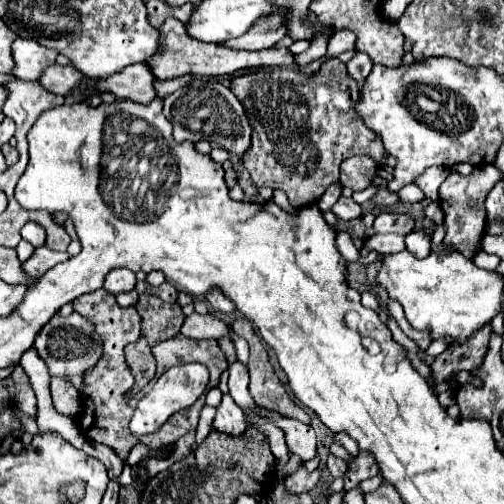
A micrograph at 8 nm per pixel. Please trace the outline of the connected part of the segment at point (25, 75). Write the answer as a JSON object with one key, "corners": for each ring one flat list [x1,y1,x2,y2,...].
{"corners":[[17,37,17,41,13,43,13,59,15,59,13,75,17,75,23,81,39,79,41,71,55,63,55,59,51,59,49,55,49,49,45,49,37,41,27,41,21,37]]}

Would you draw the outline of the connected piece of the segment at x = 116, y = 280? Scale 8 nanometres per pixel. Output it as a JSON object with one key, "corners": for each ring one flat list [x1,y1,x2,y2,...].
{"corners":[[115,269,111,271,107,277,105,277,105,289,113,295,117,293,127,293,127,291,133,291,135,289,135,273,129,271,129,269]]}

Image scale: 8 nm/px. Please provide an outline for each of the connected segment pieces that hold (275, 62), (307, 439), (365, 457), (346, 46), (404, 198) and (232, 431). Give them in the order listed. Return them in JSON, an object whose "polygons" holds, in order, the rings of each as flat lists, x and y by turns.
{"polygons":[[[177,19,165,21,165,25,159,31,161,31,163,41,161,41,159,51,149,59,149,67,151,67,153,75,161,81,175,79,185,73,207,75,207,77,231,75,231,73,247,69,247,67,293,67,293,69,299,69,299,65,295,65,295,55,287,47,279,47,279,49,273,47,273,49,263,49,263,51,239,51,239,49,229,49,225,45,217,45,217,43,193,41,193,37,189,37,189,33,185,33,185,23,181,23]],[[277,419,281,429,285,431,285,441,291,453,299,455,301,459,309,461,315,457,315,431,311,425,305,425,297,419]],[[359,453,357,459,353,461,353,465,345,473,345,489,353,489,363,479,369,479,375,475,377,475,377,461,373,461,373,457,369,457,369,453]],[[347,29,337,31,331,39,329,39,329,47,327,47,327,55,329,57,339,57,345,51,355,49,356,35]],[[415,184,406,185,397,192,398,197,402,202,417,203,425,198,424,193]],[[229,393,223,395,223,401,217,407,217,415,215,415,213,427,219,429,219,431,225,431,229,435,241,435,247,429,245,415,243,415,241,407,233,401,233,397]]]}

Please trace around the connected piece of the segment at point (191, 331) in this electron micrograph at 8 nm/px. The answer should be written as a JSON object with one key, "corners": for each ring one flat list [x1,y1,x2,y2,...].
{"corners":[[211,313,189,315,183,323,181,333,187,337,193,337,193,339,221,339,221,337,231,339,231,327]]}

